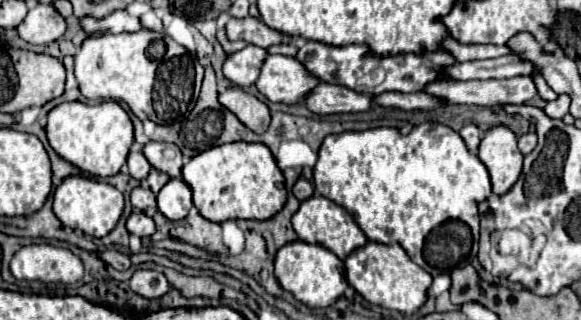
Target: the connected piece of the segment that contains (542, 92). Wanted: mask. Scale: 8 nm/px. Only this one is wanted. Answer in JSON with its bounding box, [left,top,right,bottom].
[531,74,558,101]

